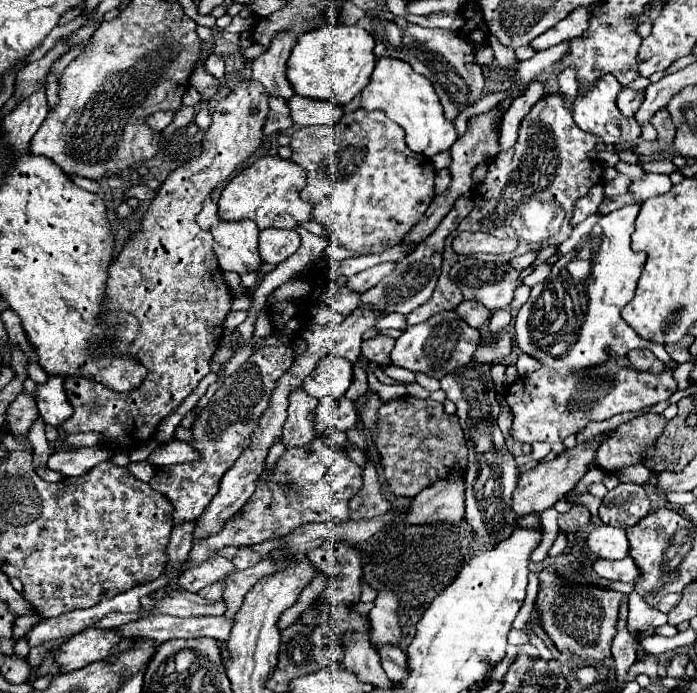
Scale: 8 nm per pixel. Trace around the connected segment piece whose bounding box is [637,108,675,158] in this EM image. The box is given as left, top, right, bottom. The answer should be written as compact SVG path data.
M665 108L659 110L651 118L651 124L657 130L657 140L655 142L643 142L643 144L637 146L637 154L643 156L643 158L669 150L673 146L673 138L675 138L675 126L673 126L671 116L669 116L669 112Z

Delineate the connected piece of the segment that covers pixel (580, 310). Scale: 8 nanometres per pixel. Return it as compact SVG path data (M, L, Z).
M647 172L643 178L631 180L629 194L633 194L633 204L601 216L591 230L591 236L599 238L599 246L595 248L591 258L591 276L579 282L575 282L569 276L565 266L577 256L577 248L561 256L557 264L551 268L551 274L531 288L529 300L519 308L515 318L515 340L525 354L537 358L541 364L549 368L571 370L585 370L609 358L625 356L631 348L647 348L661 362L673 360L663 346L655 342L643 342L643 338L639 338L635 330L631 330L629 324L621 318L621 310L635 296L637 280L647 258L643 252L631 250L631 234L635 228L639 206L647 198L665 194L669 188L671 180L663 174Z

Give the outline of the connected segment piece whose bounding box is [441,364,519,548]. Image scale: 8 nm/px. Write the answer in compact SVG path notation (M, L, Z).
M467 364L459 370L453 370L441 380L441 390L457 406L455 414L463 426L469 448L469 464L465 478L465 520L469 522L477 544L487 548L491 548L493 542L509 538L511 530L515 530L519 522L519 516L511 514L511 494L517 486L519 470L497 426L499 404L495 384L489 376L489 368L491 366Z

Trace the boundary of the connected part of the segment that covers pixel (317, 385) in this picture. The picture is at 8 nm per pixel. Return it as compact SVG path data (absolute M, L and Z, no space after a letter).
M329 354L303 380L307 394L315 398L341 398L353 380L353 364L347 358Z

